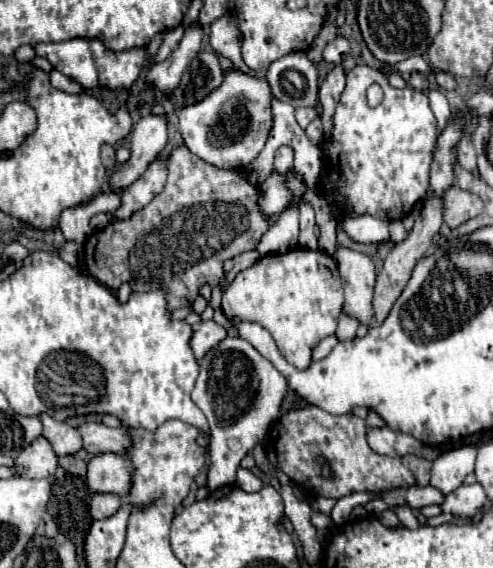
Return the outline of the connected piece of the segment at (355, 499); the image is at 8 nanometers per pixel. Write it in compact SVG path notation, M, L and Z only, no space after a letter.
M355 492L355 494L349 494L349 496L343 496L337 500L333 512L331 512L331 520L337 524L337 526L343 526L351 514L351 510L355 506L365 506L367 502L375 500L375 498L381 498L381 494L375 494L375 492Z

